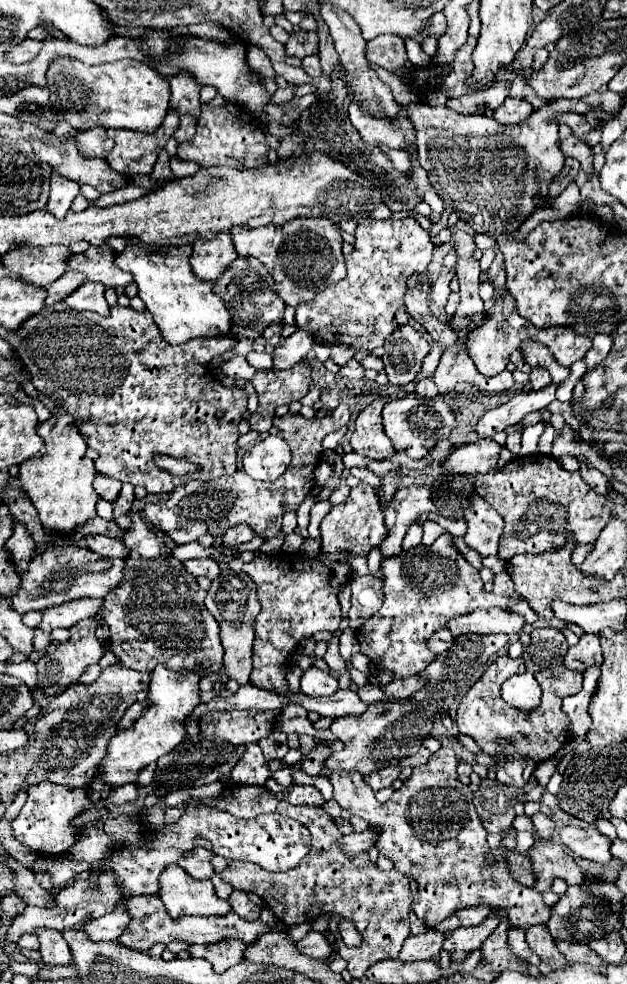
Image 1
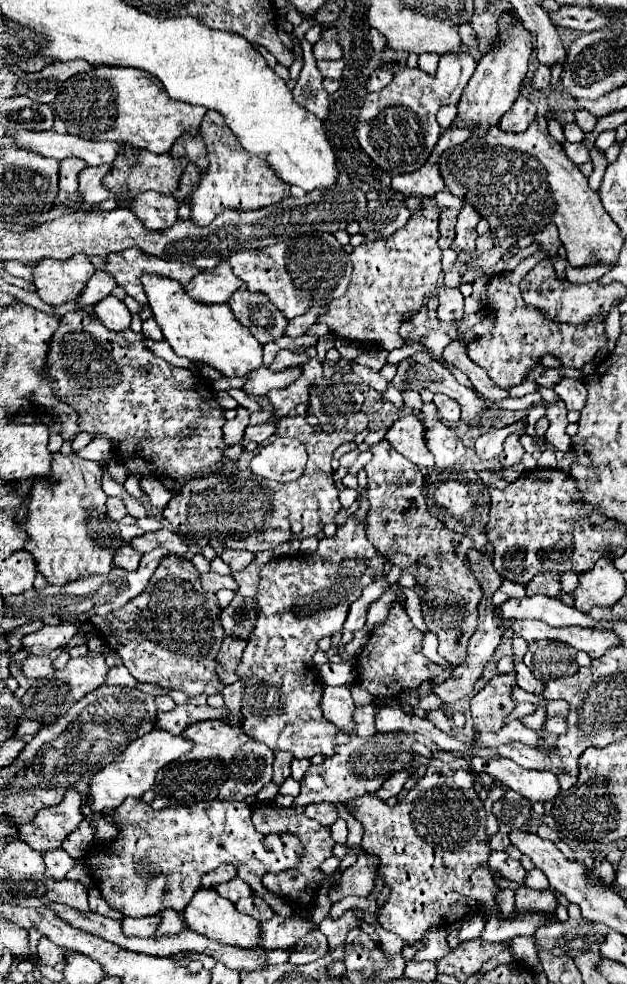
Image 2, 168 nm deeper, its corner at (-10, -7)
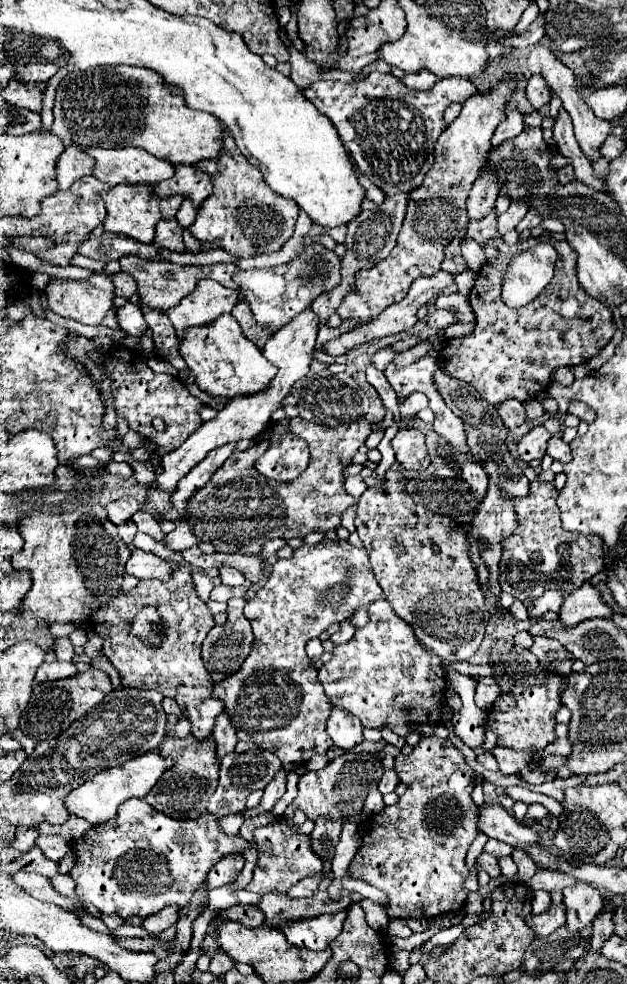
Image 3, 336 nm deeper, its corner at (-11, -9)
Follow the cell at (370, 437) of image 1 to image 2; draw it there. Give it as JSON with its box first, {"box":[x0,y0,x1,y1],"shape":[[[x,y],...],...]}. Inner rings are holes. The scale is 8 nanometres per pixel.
{"box":[365,441,483,667],"shape":[[[381,441],[381,443],[373,445],[371,451],[373,451],[373,459],[365,467],[367,479],[369,479],[369,485],[367,485],[369,513],[367,513],[367,525],[365,525],[367,539],[377,549],[377,553],[381,557],[385,557],[393,567],[401,567],[405,571],[413,563],[419,563],[415,579],[417,579],[417,587],[421,589],[419,599],[421,599],[421,611],[423,611],[425,625],[429,631],[433,631],[439,637],[439,655],[443,655],[453,667],[457,667],[465,661],[467,643],[469,643],[469,637],[475,633],[477,619],[479,619],[477,607],[483,599],[481,583],[471,573],[471,563],[467,561],[467,553],[475,547],[475,543],[465,533],[457,533],[449,527],[445,531],[445,525],[427,511],[425,497],[423,497],[425,477],[415,463],[407,461],[403,455],[393,451],[389,447],[389,441]]]}

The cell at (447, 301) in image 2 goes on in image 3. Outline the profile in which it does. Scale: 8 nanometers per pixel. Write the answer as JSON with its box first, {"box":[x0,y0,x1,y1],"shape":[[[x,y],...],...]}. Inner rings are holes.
{"box":[428,309,456,329],"shape":[[[436,309],[430,317],[428,317],[428,325],[434,327],[434,329],[446,329],[448,325],[456,323],[456,313],[452,309]]]}

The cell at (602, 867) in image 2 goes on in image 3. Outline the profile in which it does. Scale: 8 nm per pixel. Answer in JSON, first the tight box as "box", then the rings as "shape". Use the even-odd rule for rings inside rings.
{"box":[562,881,604,929],"shape":[[[578,881],[574,887],[562,889],[562,893],[568,915],[568,929],[584,929],[592,925],[594,917],[604,907],[602,893],[592,885],[584,885],[584,881]]]}

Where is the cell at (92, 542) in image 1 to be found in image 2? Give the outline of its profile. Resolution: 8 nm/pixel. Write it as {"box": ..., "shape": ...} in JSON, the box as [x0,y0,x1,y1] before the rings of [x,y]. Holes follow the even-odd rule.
{"box":[117,545,141,571],"shape":[[[123,545],[121,551],[117,551],[117,567],[127,569],[127,571],[135,571],[139,567],[141,561],[141,553],[129,545]]]}

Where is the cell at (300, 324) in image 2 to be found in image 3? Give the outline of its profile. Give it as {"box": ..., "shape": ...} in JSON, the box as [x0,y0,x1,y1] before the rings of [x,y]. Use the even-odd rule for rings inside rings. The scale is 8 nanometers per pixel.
{"box":[312,193,410,323],"shape":[[[396,193],[396,195],[386,195],[384,201],[374,209],[368,211],[364,209],[354,221],[350,221],[348,225],[348,235],[346,235],[346,255],[342,257],[342,283],[338,285],[338,289],[332,289],[328,293],[322,293],[314,303],[312,303],[312,311],[314,315],[318,315],[320,323],[326,323],[330,315],[336,313],[336,309],[340,307],[344,295],[352,289],[354,285],[354,273],[358,269],[370,269],[374,267],[378,261],[382,261],[384,257],[390,255],[390,251],[396,245],[396,237],[400,233],[404,215],[406,215],[406,207],[410,201],[410,193]]]}

